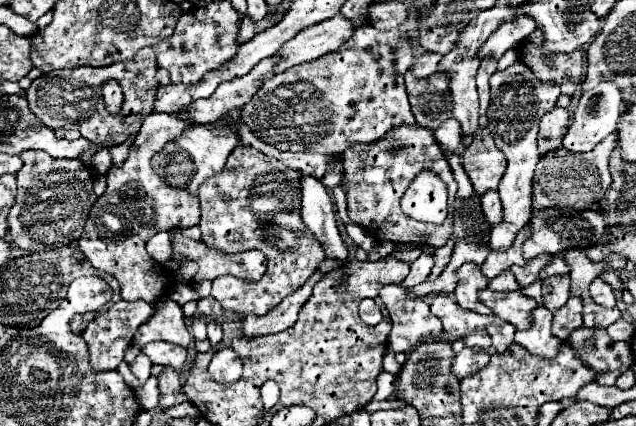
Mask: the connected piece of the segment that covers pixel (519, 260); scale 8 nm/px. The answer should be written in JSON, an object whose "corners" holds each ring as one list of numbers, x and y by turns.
{"corners":[[528,222,528,224,524,224,524,226,518,230,516,240,512,242,512,246,510,246,508,250,490,250,486,262,482,264,484,276,494,278,496,274,500,274,502,270,508,270,508,268,514,266,514,264,524,266,528,260,524,260,524,256,522,256,522,244,524,244,526,238,530,238,530,234,532,234,532,226,530,226,530,222]]}

